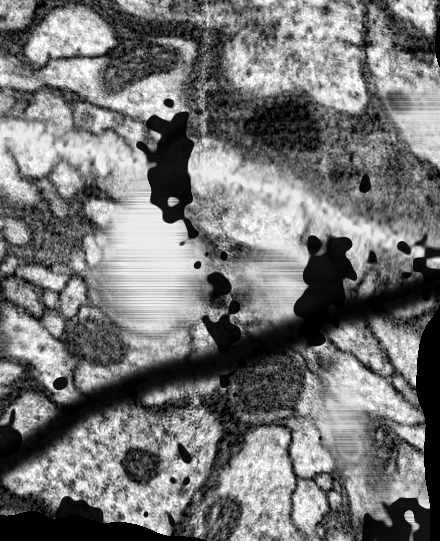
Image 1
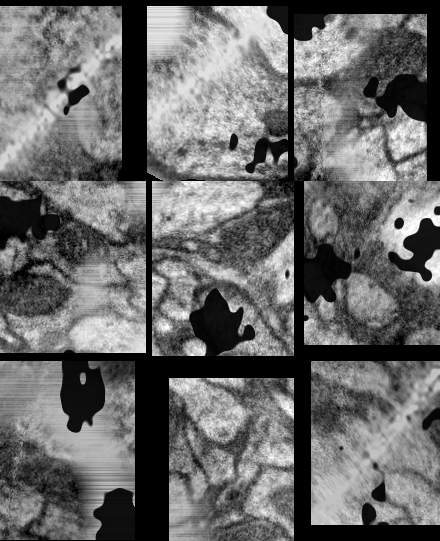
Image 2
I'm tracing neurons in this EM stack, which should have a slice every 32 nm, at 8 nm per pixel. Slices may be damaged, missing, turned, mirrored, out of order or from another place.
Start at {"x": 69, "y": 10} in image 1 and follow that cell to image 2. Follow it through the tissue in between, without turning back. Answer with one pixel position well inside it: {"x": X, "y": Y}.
{"x": 205, "y": 199}

